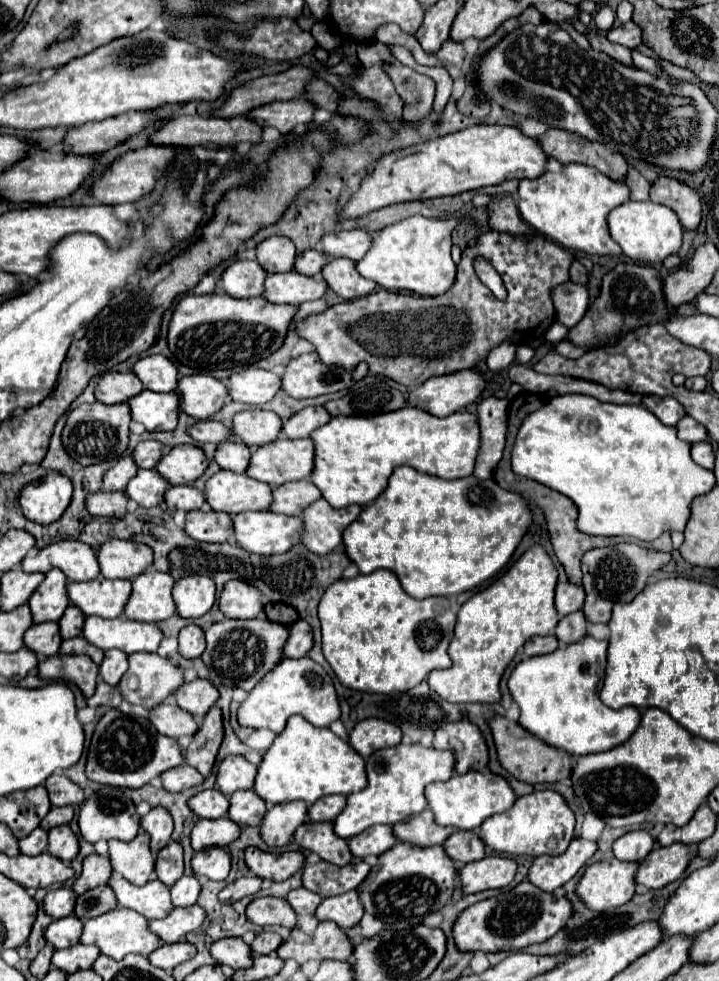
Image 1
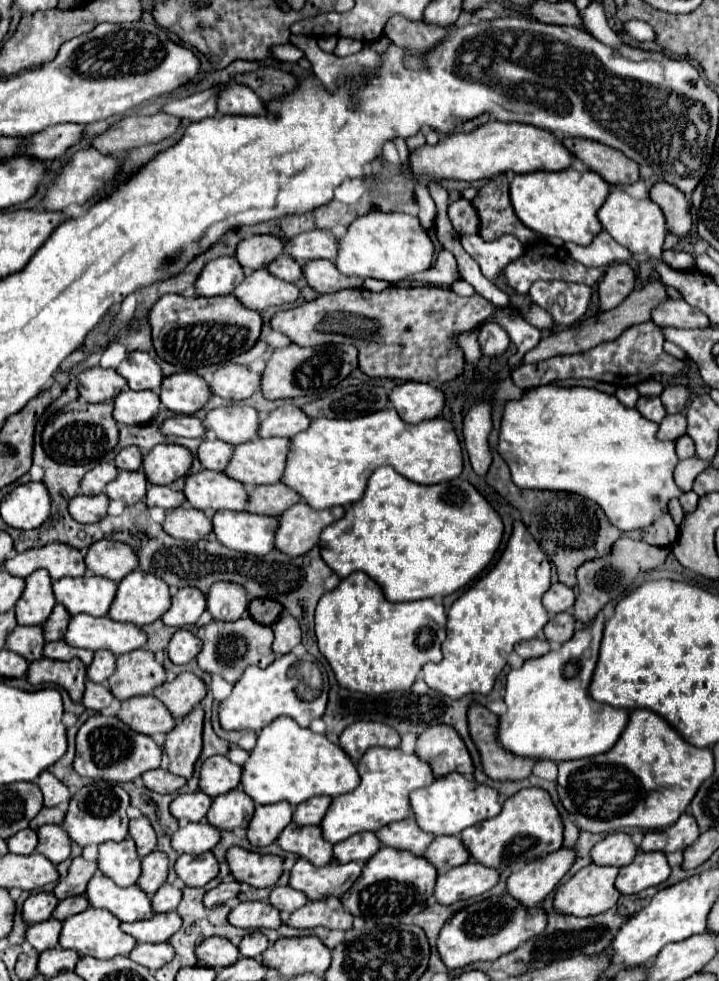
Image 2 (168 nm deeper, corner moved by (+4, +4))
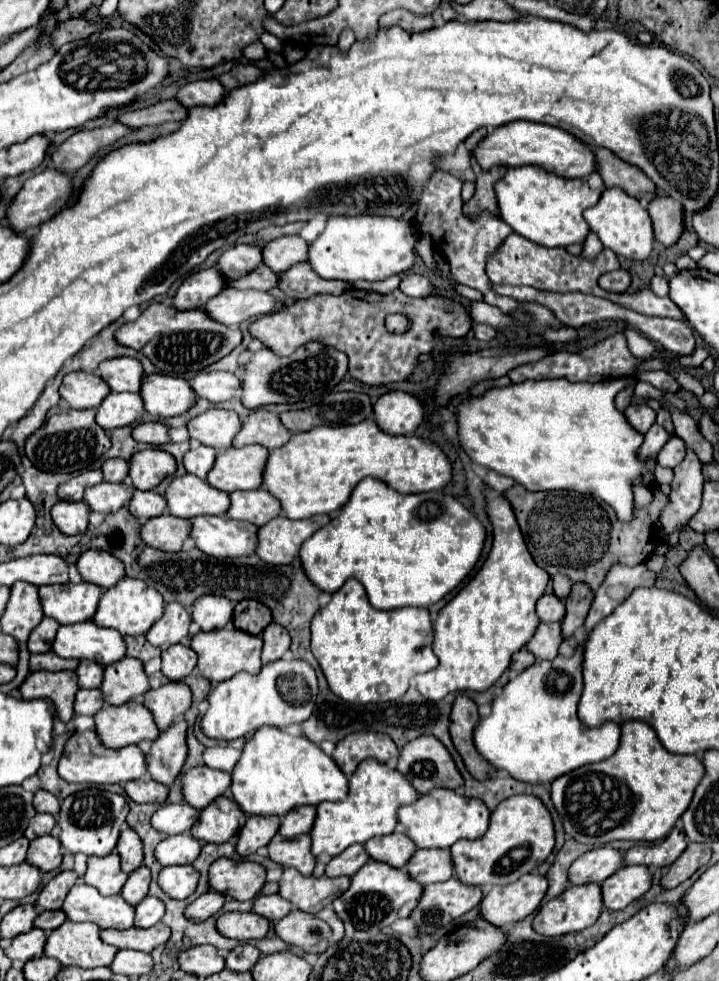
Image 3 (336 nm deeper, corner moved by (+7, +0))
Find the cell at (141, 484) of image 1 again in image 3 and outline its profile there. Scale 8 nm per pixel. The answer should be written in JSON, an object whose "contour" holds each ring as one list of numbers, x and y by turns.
{"contour":[[102,482,84,492,84,500,90,506,92,512,118,512,120,508,128,506,132,500,134,488,128,488,124,484,112,484]]}

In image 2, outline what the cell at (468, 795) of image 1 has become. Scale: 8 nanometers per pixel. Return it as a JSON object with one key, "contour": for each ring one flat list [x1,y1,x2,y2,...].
{"contour":[[457,772,437,778,427,788,415,790,409,796,409,802,411,802,411,812,415,816,417,826,423,832,429,832,433,836,457,836,465,828,475,826,483,820,489,820,501,812,499,792,495,792,491,786,477,784,473,778,461,776]]}

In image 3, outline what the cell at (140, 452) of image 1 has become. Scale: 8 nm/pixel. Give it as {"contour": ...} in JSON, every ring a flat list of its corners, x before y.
{"contour":[[112,458,102,464,102,472,106,482,122,482,130,472,130,464,124,458]]}

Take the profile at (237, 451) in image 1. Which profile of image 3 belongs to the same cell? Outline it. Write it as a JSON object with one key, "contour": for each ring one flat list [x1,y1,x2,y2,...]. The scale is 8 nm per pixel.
{"contour":[[202,444,198,448,194,448,194,450,188,450,186,456,184,456,186,470,196,474,202,480,208,476,214,462,216,462,216,450,210,448,210,446,202,446]]}

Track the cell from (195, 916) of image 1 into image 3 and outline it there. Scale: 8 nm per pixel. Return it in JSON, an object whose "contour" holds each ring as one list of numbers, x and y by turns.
{"contour":[[158,922,152,928,128,928,128,930,102,930,100,938,118,948,132,948,142,952,152,952,156,946,170,938,170,928]]}

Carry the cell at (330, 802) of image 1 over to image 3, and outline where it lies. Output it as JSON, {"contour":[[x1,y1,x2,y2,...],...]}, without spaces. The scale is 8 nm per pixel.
{"contour":[[298,806,290,810,280,824,280,834,284,838,296,838,300,834,308,834,316,820,316,806]]}

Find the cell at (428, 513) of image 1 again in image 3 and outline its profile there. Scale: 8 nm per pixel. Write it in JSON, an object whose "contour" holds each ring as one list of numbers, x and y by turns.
{"contour":[[364,478,352,492,342,514,320,528,300,548,302,566,324,592,336,592,348,578,356,578,366,588,370,604,378,610,394,610,404,606,430,606,452,592,476,566,486,540,486,528,480,520,454,496,438,492,400,494,386,482]]}

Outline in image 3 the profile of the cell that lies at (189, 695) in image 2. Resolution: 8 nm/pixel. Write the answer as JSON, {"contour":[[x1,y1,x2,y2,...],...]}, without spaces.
{"contour":[[168,682,144,694,144,706,152,712,156,726,164,732,168,726,184,716,192,704,192,690,184,682]]}

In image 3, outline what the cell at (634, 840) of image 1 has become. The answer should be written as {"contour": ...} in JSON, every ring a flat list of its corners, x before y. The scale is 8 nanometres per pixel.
{"contour":[[610,846,592,848,570,866,570,884,588,884,588,882,602,884,622,866,622,862,624,856,616,848]]}

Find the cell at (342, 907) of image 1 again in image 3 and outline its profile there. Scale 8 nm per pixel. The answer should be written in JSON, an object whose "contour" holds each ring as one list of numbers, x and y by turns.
{"contour":[[328,906,318,914,306,914,302,910,292,910,274,926,276,934,304,952,324,952,328,946,340,942,344,936,344,924,336,912]]}

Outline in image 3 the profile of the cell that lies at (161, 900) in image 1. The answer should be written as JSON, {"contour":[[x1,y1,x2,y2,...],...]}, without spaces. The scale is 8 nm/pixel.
{"contour":[[78,880,68,892,62,910,72,922,94,922,100,928,126,930,134,926,134,906,120,894,102,896,94,886]]}

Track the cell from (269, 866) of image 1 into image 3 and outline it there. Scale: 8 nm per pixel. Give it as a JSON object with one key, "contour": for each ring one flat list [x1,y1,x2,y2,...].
{"contour":[[218,858,210,866,210,886,236,900,252,900,266,884,266,870,256,862]]}

